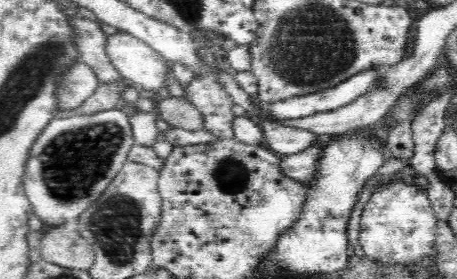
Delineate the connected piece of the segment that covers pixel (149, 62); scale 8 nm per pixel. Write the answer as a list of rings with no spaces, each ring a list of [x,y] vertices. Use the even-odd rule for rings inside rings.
[[[122,30],[113,31],[116,34],[106,40],[106,55],[121,77],[148,90],[166,88],[168,68],[164,57],[140,38]]]

